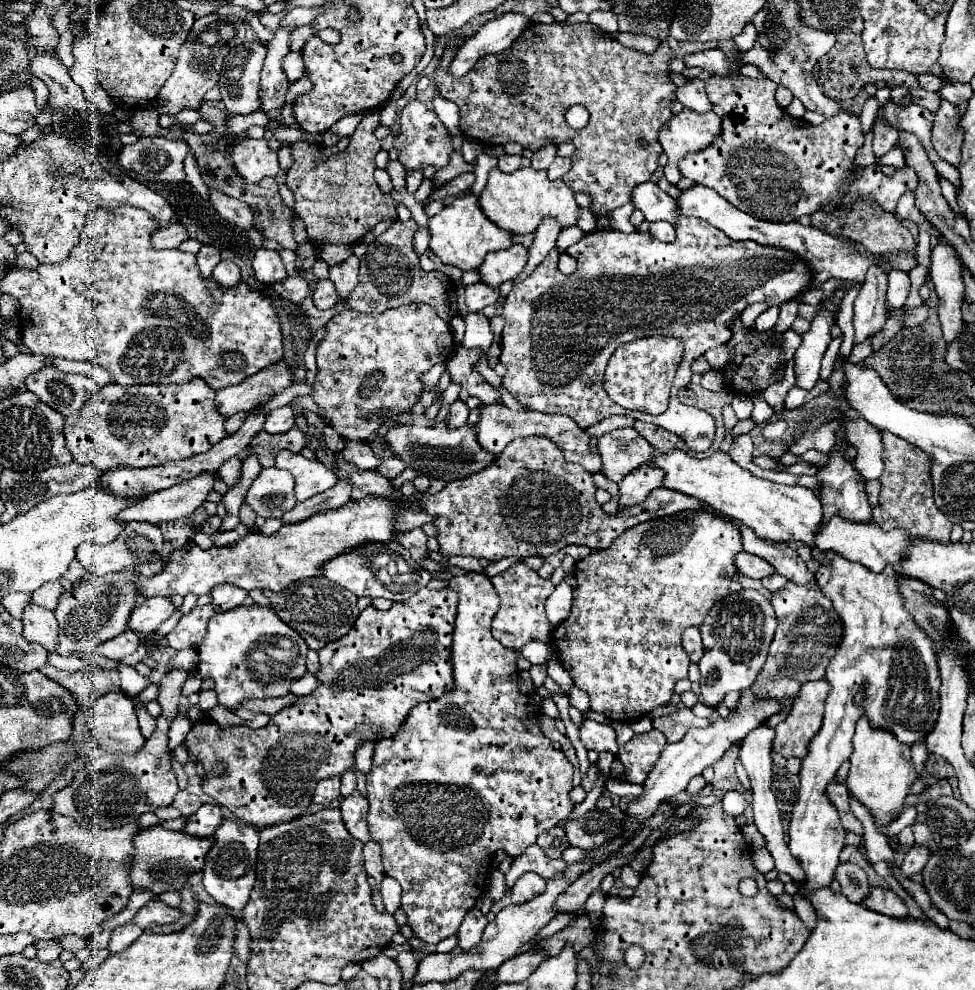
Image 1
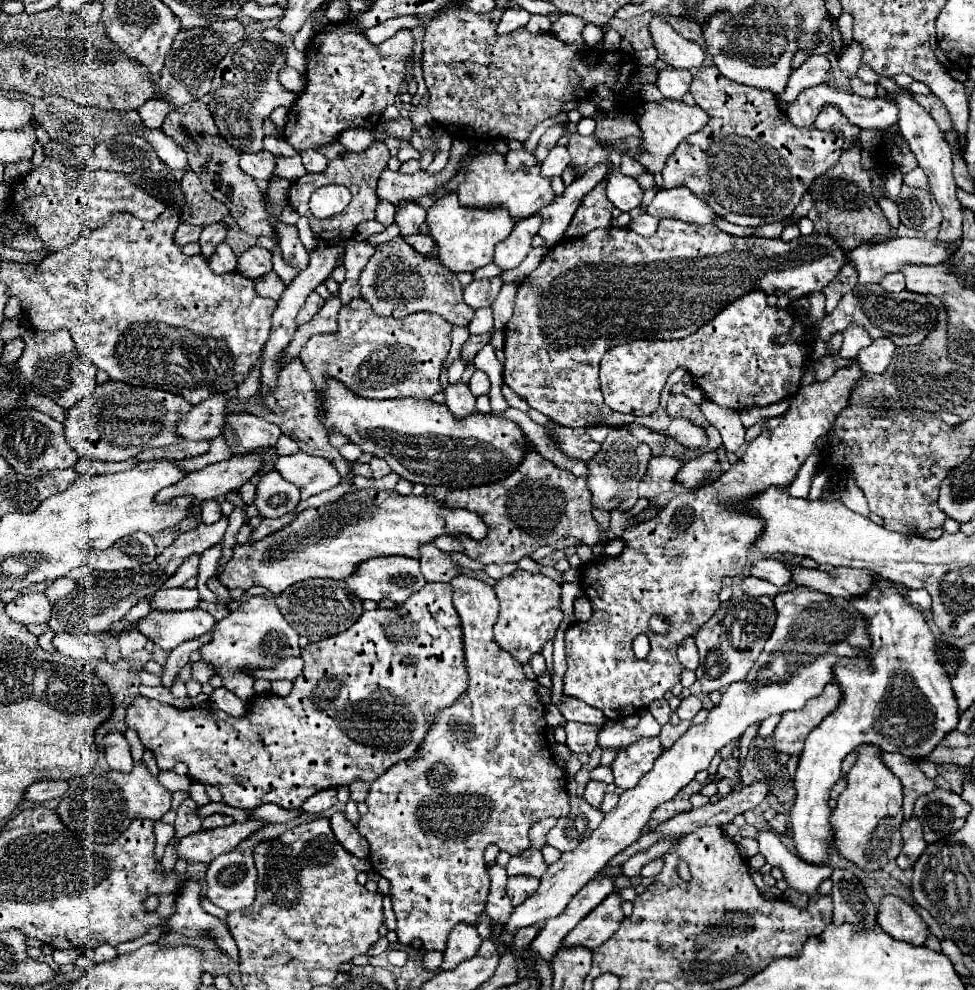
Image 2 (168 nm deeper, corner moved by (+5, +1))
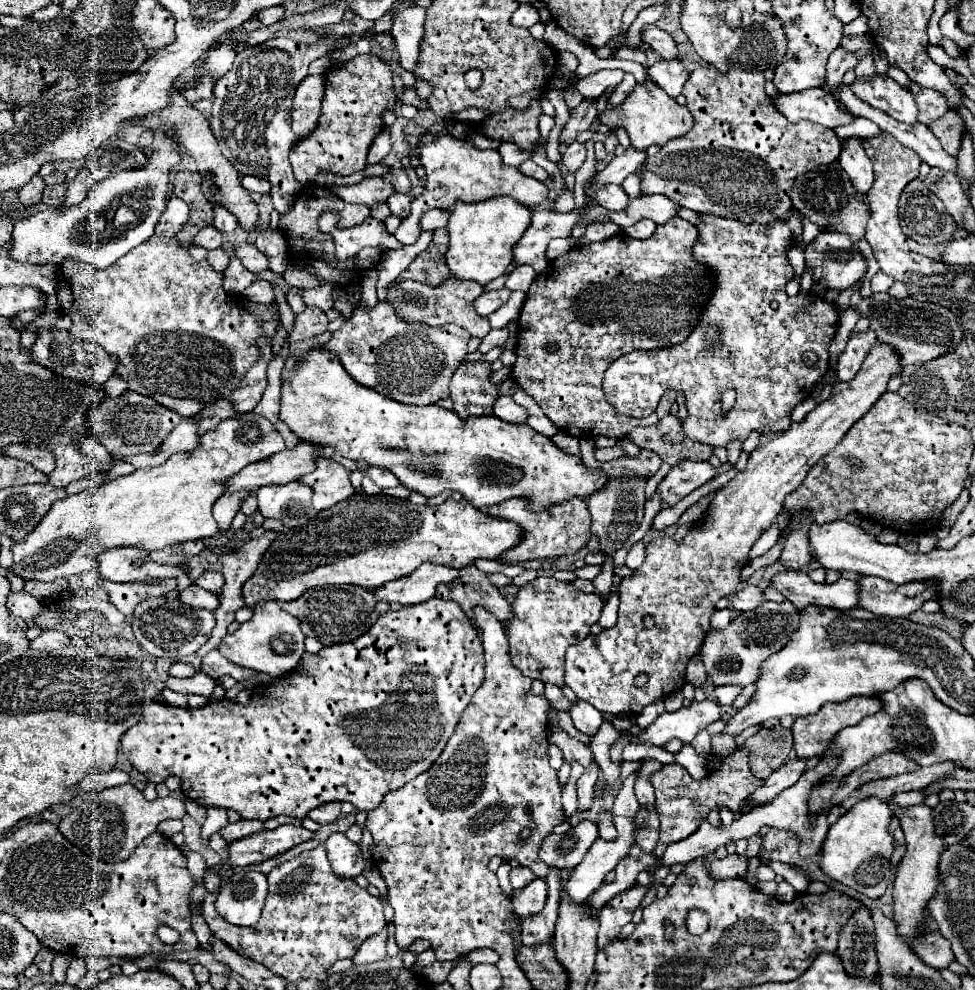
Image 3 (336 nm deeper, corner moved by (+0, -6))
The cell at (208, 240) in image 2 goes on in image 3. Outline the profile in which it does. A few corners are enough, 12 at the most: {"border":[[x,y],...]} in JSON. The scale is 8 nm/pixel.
{"border":[[215,205],[213,227],[231,233],[237,219],[223,207]]}

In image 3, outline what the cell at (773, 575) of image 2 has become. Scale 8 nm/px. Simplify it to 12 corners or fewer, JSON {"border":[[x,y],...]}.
{"border":[[783,569],[771,587],[797,609],[857,607],[857,581],[813,583],[807,573]]}

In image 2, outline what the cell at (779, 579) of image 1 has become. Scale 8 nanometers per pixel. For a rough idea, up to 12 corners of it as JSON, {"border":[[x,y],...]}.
{"border":[[748,576],[740,588],[748,596],[776,596],[778,588]]}

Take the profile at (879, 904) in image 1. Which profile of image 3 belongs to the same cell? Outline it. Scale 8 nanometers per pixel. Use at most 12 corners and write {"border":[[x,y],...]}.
{"border":[[939,931],[911,939],[911,949],[933,969],[955,959]]}

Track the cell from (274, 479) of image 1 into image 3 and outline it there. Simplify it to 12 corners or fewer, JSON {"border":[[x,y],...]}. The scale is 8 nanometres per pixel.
{"border":[[291,481],[257,491],[263,517],[305,525],[311,487]]}

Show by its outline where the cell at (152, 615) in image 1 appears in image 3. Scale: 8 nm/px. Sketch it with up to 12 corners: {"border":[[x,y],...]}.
{"border":[[197,585],[179,593],[191,609],[215,611],[219,597]]}

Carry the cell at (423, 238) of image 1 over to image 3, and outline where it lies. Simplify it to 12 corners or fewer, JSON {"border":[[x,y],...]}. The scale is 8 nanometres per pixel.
{"border":[[399,193],[387,205],[395,217],[405,219],[411,213],[411,199]]}

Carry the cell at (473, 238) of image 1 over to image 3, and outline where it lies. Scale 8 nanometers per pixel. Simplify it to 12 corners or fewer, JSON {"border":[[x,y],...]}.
{"border":[[511,197],[457,203],[447,267],[481,285],[513,261],[531,211]]}

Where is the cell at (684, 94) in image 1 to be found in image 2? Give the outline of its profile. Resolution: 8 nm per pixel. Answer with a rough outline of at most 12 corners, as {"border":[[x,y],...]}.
{"border":[[658,70],[656,86],[672,100],[682,100],[692,82],[690,70]]}

